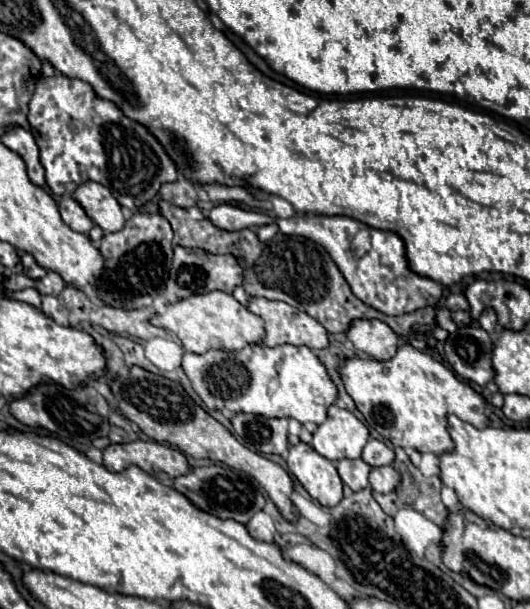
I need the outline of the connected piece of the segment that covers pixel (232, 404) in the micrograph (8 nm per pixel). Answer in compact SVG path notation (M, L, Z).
M247 345L241 351L207 351L203 355L185 353L181 363L185 375L191 379L195 393L209 409L227 409L231 413L253 413L263 417L293 417L301 423L323 423L327 419L327 407L337 399L337 385L329 379L325 365L319 357L303 345L281 345L281 347L263 347Z

